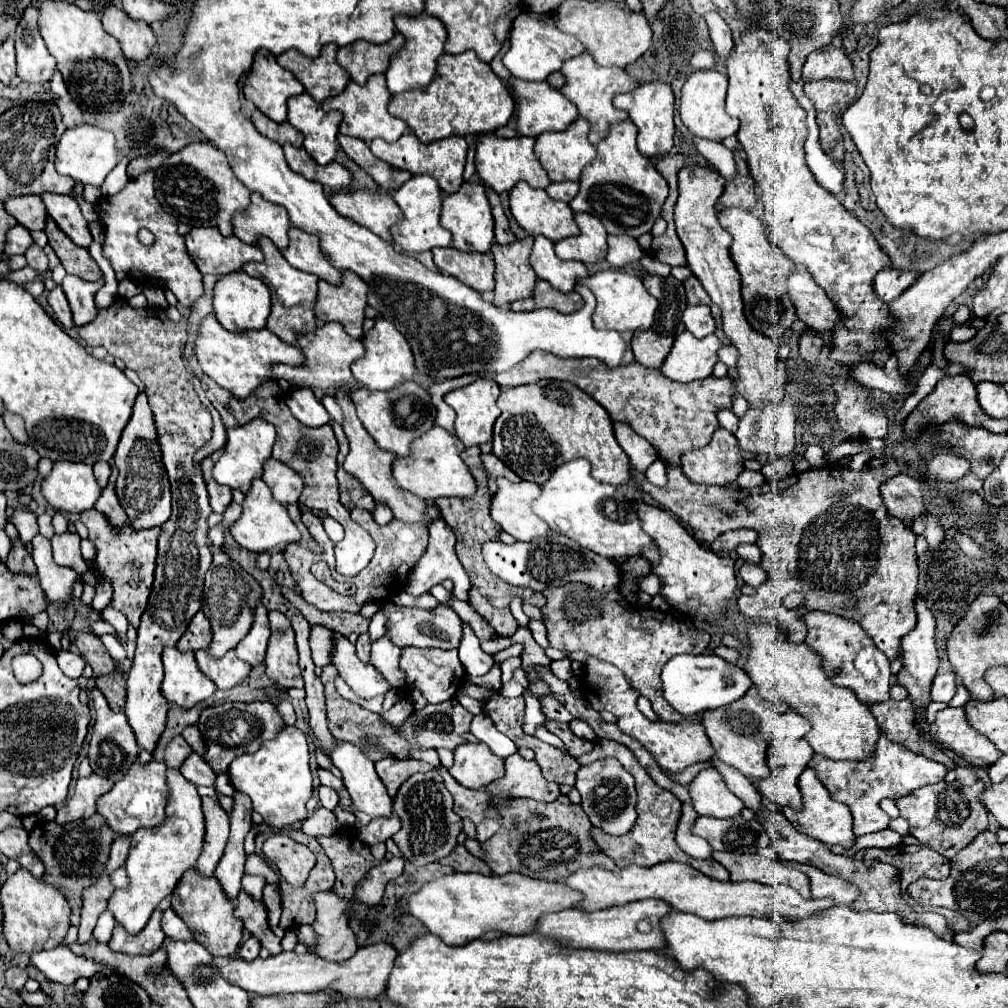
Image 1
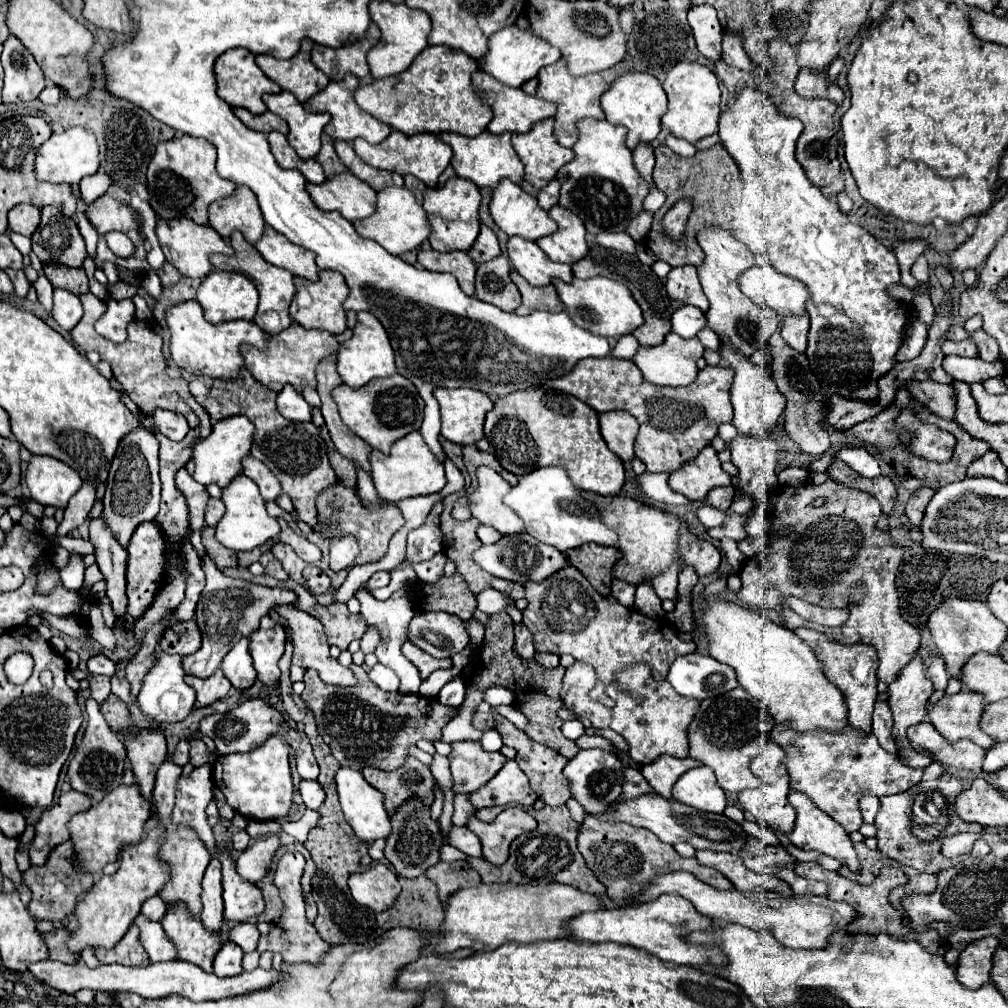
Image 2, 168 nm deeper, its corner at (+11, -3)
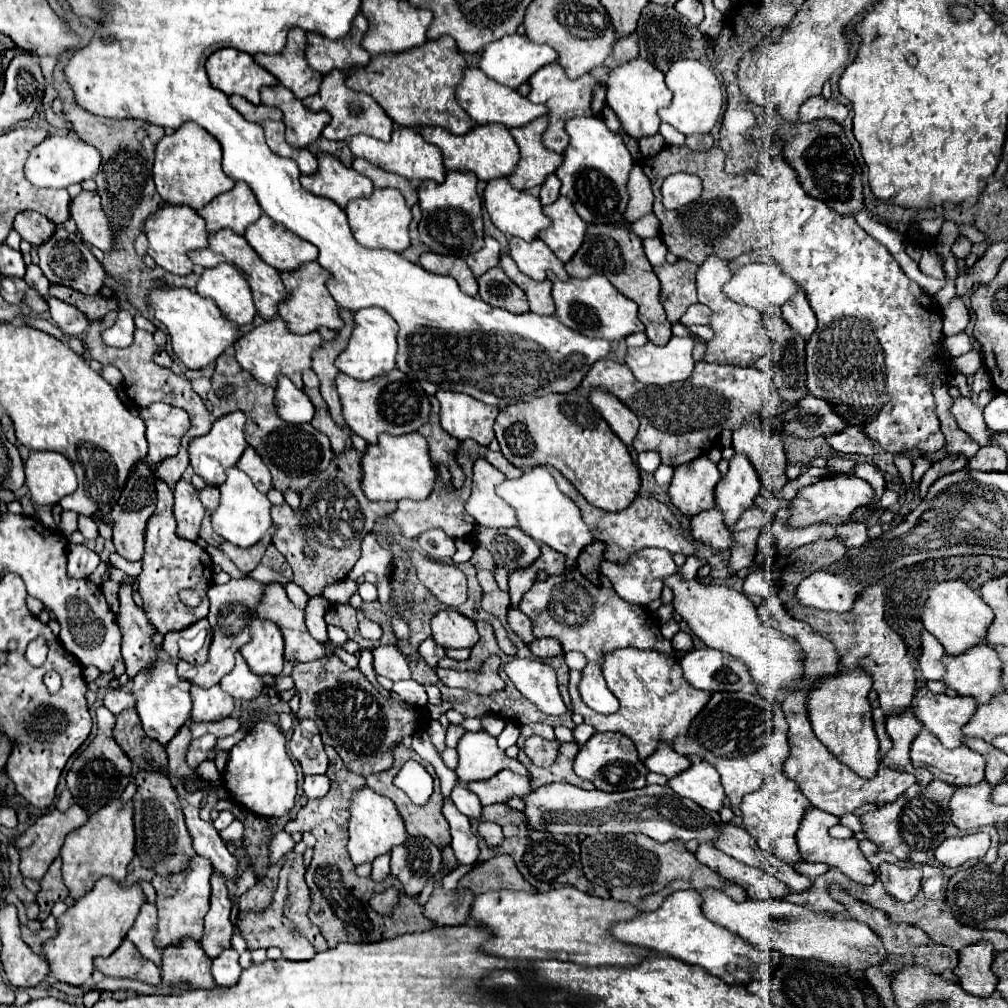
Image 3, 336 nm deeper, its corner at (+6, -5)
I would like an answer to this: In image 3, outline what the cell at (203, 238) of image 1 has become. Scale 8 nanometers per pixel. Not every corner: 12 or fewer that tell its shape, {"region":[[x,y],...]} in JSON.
{"region":[[189,206],[149,216],[147,254],[171,274],[193,272],[191,250],[209,246]]}

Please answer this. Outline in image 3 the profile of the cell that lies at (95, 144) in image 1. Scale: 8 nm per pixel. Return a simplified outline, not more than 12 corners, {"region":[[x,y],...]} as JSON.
{"region":[[75,134],[47,136],[25,164],[37,188],[95,178],[101,154]]}

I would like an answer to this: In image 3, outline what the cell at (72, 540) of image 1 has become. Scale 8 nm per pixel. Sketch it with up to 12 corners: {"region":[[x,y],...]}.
{"region":[[79,516],[79,532],[95,540],[99,536],[93,518]]}

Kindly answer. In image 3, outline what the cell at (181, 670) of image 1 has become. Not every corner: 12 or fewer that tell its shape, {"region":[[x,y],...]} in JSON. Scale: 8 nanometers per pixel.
{"region":[[157,660],[133,678],[143,730],[167,744],[191,718],[191,684]]}

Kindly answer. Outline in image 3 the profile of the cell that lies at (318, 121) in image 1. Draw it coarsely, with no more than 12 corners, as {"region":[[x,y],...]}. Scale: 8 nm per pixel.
{"region":[[285,86],[261,90],[265,106],[285,114],[285,138],[307,148],[329,114],[307,110]]}

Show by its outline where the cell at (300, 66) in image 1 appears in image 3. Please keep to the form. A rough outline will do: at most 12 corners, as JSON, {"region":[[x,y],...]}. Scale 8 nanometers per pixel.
{"region":[[289,30],[281,54],[255,54],[299,100],[317,94],[323,76],[305,60],[307,34]]}

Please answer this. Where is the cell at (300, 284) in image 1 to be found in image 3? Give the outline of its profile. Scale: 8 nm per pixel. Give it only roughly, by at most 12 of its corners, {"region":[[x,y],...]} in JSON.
{"region":[[229,228],[209,248],[189,254],[195,264],[235,266],[251,284],[265,322],[287,298],[279,270]]}

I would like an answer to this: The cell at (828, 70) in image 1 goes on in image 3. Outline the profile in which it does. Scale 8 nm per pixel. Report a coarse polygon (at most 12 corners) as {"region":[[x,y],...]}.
{"region":[[823,96],[801,104],[803,122],[831,118],[843,122],[849,110],[837,100]]}

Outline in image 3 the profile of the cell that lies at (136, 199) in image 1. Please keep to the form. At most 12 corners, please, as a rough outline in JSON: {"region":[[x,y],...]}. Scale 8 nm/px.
{"region":[[81,192],[69,206],[83,240],[109,252],[115,232],[97,192]]}

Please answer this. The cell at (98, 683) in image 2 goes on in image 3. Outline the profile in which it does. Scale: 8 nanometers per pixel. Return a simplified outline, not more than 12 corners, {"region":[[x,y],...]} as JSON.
{"region":[[107,688],[103,704],[119,714],[135,706],[123,688]]}

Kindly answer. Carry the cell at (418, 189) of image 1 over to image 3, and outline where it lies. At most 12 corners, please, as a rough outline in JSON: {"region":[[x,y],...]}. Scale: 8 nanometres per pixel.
{"region":[[395,188],[345,208],[365,248],[409,248],[411,208]]}

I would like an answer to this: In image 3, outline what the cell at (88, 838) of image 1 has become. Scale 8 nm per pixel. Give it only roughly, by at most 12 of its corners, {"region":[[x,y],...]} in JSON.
{"region":[[61,858],[47,870],[37,892],[43,922],[55,902],[69,898],[61,880]]}

